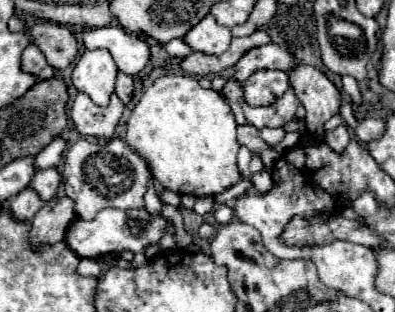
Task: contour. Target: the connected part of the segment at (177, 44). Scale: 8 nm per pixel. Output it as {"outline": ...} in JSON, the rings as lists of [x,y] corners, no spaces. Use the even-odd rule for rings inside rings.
{"outline":[[[172,39],[166,43],[166,51],[170,57],[176,57],[176,59],[182,59],[186,55],[190,55],[190,47],[186,47],[186,43],[182,39]]]}

